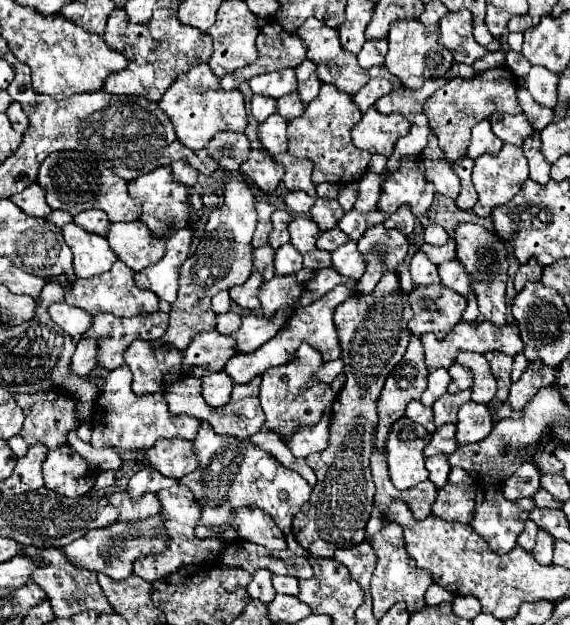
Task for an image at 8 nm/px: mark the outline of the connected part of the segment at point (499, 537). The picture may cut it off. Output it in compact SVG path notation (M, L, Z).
M487 485L479 491L479 499L477 499L477 507L475 507L475 519L471 521L471 527L477 531L477 535L481 539L487 541L491 551L503 555L515 547L517 537L521 535L523 525L529 519L529 513L533 509L535 509L533 499L527 497L527 499L519 499L519 501L507 501L507 499L503 499L503 493L497 485Z

